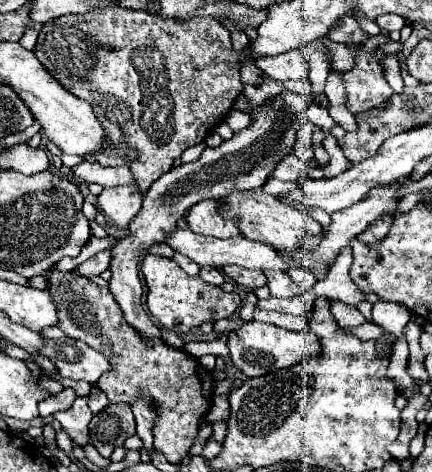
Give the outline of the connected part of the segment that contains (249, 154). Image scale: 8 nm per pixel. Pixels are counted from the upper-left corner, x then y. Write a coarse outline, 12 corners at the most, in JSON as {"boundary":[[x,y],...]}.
{"boundary":[[282,92],[254,124],[166,172],[112,248],[108,290],[142,340],[138,258],[196,202],[256,190],[292,152],[306,100]]}

